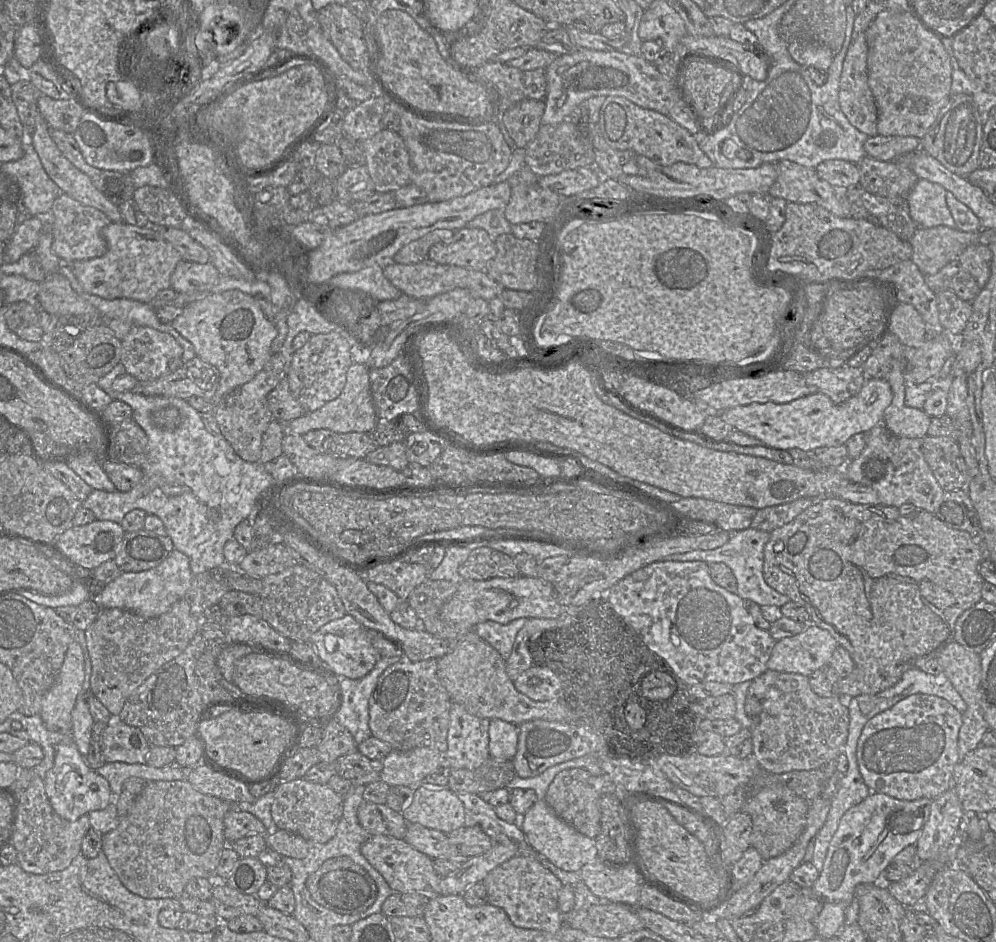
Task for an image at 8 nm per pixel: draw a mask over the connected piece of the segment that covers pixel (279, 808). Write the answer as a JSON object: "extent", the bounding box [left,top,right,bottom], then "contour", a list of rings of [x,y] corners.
{"extent":[271,778,343,844],"contour":[[[303,778],[278,783],[271,814],[276,827],[303,837],[308,842],[325,844],[338,831],[343,817],[343,797],[328,785],[309,782]]]}

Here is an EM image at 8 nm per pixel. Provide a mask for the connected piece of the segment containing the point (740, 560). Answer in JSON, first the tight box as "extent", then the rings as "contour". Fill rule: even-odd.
{"extent":[667,528,791,606],"contour":[[[747,528],[732,532],[729,540],[722,546],[712,550],[694,550],[667,556],[674,561],[704,561],[706,563],[724,563],[733,572],[737,582],[737,594],[745,601],[752,601],[759,606],[778,606],[791,601],[786,595],[771,588],[763,577],[764,547],[770,538],[770,532]]]}

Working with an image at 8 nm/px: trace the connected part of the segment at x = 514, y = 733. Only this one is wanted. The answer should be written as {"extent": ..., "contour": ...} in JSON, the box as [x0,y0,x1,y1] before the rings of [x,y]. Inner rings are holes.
{"extent":[489,719,519,761],"contour":[[[500,719],[490,720],[489,754],[497,760],[512,761],[517,752],[519,725]]]}

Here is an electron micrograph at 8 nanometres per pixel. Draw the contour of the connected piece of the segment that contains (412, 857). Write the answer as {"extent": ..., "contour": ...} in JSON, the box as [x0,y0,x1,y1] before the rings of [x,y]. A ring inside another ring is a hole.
{"extent":[361,835,441,895],"contour":[[[372,835],[361,847],[362,855],[383,876],[389,887],[398,893],[440,895],[441,877],[433,866],[433,859],[421,853],[405,840],[385,835]]]}

